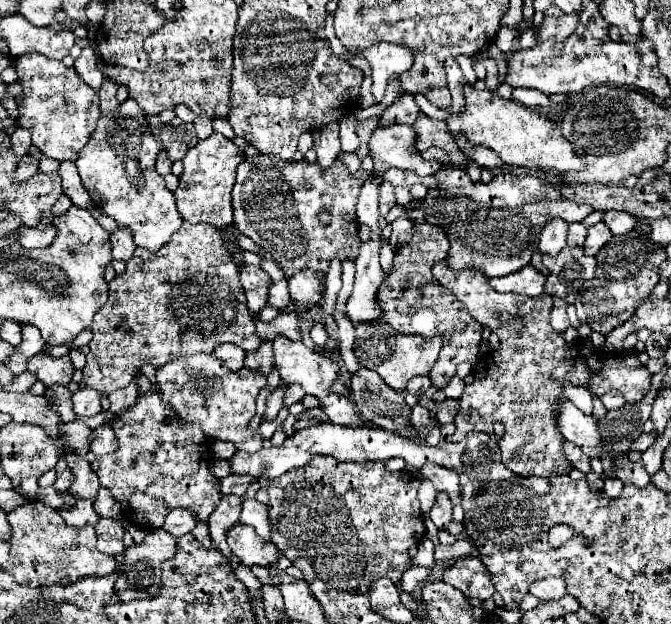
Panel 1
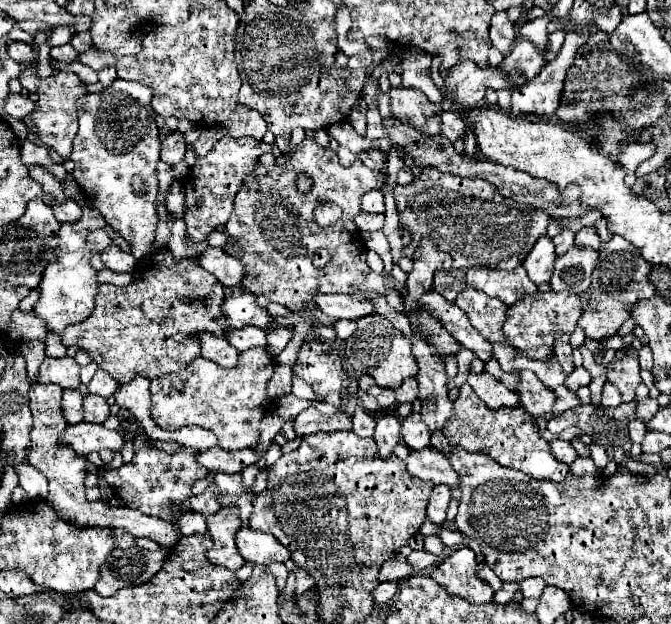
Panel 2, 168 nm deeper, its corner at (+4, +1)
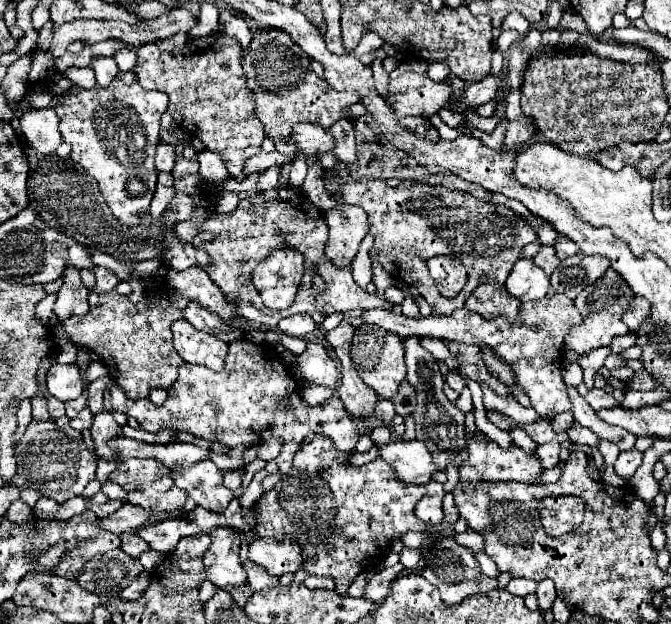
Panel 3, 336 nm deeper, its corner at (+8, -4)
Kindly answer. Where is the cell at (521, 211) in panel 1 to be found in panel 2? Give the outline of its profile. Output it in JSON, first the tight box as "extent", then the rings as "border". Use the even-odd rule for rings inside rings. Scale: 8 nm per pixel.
{"extent":[394,169,549,301],"border":[[[423,169],[411,183],[394,188],[395,205],[403,231],[411,233],[411,243],[403,249],[413,257],[421,237],[429,237],[437,249],[453,253],[453,273],[435,273],[433,289],[447,301],[455,301],[465,287],[465,271],[471,267],[515,269],[529,249],[547,233],[549,215],[509,197],[501,197],[493,185],[479,179],[463,179],[437,169]]]}

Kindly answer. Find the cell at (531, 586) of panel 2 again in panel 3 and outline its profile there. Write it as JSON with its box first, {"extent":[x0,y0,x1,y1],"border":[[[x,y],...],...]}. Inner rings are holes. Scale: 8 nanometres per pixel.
{"extent":[507,578,537,596],"border":[[[513,578],[509,584],[507,584],[507,590],[511,594],[517,594],[517,596],[527,596],[527,594],[533,594],[537,588],[537,582],[529,580],[529,578]]]}

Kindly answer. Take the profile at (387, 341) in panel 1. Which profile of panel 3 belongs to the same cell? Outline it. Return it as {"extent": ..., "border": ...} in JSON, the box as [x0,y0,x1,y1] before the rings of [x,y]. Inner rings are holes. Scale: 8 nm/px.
{"extent":[351,326,407,398],"border":[[[359,326],[355,330],[353,342],[351,342],[351,360],[357,368],[359,378],[375,390],[375,394],[379,394],[381,398],[393,398],[397,394],[399,384],[405,380],[407,376],[407,368],[403,362],[403,342],[397,334],[387,332],[383,336],[383,330],[379,326]]]}

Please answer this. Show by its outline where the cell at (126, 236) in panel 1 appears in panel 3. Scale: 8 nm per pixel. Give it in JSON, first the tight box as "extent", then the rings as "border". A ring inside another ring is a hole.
{"extent":[93,268,119,294],"border":[[[95,268],[95,278],[97,278],[97,282],[95,282],[93,288],[95,288],[99,294],[111,292],[111,290],[117,286],[117,282],[119,282],[117,274],[111,272],[111,270],[107,270],[107,268]]]}

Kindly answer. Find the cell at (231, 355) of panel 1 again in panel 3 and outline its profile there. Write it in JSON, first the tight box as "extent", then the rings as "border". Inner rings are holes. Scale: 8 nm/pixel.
{"extent":[171,320,227,370],"border":[[[177,320],[171,326],[173,346],[185,362],[203,364],[211,370],[225,368],[227,344],[211,334],[193,328],[187,320]]]}

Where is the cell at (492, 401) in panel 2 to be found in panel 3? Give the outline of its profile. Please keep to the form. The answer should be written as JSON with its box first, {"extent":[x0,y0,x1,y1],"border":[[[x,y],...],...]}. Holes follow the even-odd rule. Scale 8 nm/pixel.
{"extent":[509,428,537,452],"border":[[[513,428],[511,432],[509,432],[509,436],[513,438],[513,442],[517,444],[517,446],[521,446],[523,450],[529,450],[529,452],[533,452],[533,450],[536,450],[537,444],[529,438],[529,434],[525,434],[525,430],[523,428]]]}

